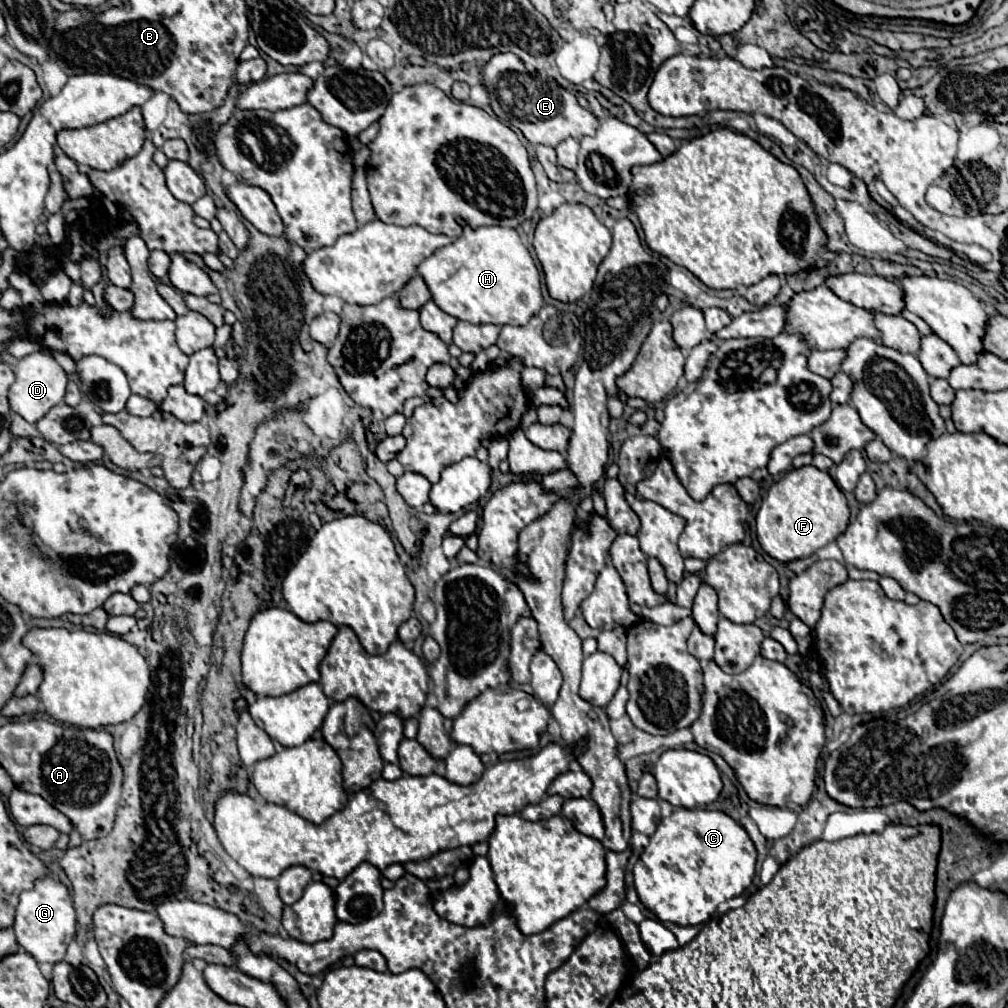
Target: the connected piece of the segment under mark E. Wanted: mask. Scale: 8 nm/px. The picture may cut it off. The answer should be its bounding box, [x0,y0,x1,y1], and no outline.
[481,53,597,147]

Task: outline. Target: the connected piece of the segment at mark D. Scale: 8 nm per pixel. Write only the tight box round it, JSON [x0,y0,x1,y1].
[9,353,67,423]

